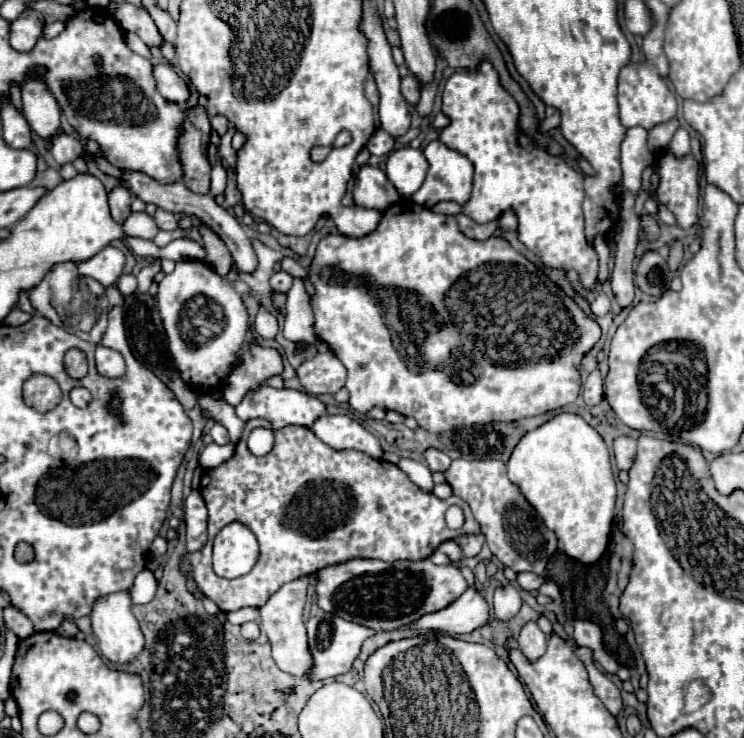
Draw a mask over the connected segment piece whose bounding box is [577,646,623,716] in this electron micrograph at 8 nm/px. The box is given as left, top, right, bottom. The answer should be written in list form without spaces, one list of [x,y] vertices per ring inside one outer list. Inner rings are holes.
[[[577,646],[577,656],[583,660],[583,664],[585,664],[587,672],[589,672],[589,680],[591,680],[591,684],[593,684],[595,694],[601,698],[601,702],[605,704],[605,708],[607,708],[613,716],[617,716],[617,714],[623,710],[623,702],[621,702],[621,694],[619,694],[617,686],[615,686],[603,672],[599,672],[599,670],[595,668],[593,656],[591,656],[591,650],[589,650],[589,648]]]

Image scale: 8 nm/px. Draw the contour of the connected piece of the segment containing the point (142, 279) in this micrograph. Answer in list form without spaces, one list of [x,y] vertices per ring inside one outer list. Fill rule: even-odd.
[[[155,258],[151,264],[147,264],[139,274],[137,274],[137,280],[139,280],[139,292],[147,292],[151,282],[153,282],[153,276],[161,272],[161,258]]]

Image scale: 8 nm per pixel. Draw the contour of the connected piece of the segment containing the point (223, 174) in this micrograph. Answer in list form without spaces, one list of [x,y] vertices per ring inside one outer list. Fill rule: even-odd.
[[[217,158],[215,166],[213,166],[213,172],[211,172],[211,196],[217,196],[225,190],[227,186],[227,170],[223,168],[221,160]]]

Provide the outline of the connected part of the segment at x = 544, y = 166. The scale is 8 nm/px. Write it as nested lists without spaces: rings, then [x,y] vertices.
[[[481,62],[475,70],[455,72],[443,90],[443,108],[441,112],[449,118],[449,124],[439,132],[439,142],[443,142],[449,150],[455,150],[471,160],[475,166],[473,178],[473,192],[469,202],[465,204],[465,214],[471,216],[477,224],[487,224],[497,220],[505,212],[515,212],[519,218],[517,234],[519,240],[531,250],[543,266],[555,270],[577,270],[579,282],[585,290],[593,290],[599,280],[599,258],[593,246],[587,242],[585,236],[585,218],[581,212],[581,204],[585,198],[583,190],[583,174],[571,168],[563,158],[551,156],[545,148],[535,144],[529,136],[519,134],[519,104],[515,98],[501,86],[497,70],[489,62]]]

